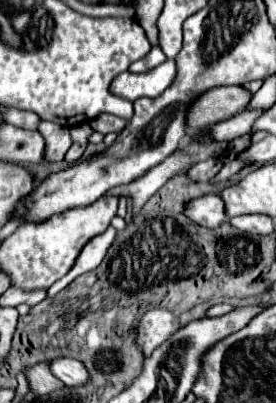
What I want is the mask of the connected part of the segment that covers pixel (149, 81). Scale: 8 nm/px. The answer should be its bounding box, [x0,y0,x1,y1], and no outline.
[110,60,174,102]

